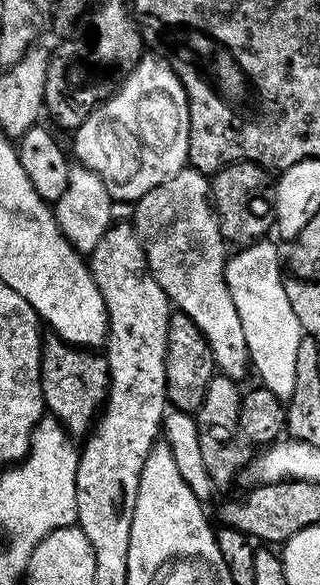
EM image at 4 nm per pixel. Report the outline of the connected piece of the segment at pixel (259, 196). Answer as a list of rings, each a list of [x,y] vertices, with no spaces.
[[[235,161],[210,177],[210,195],[222,236],[235,250],[247,249],[275,228],[274,194],[271,174],[254,161]]]

